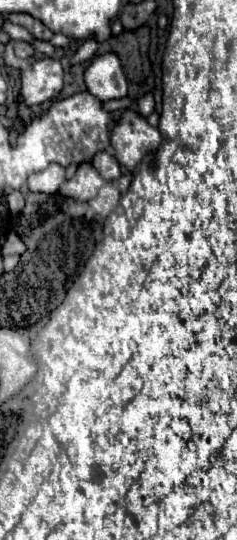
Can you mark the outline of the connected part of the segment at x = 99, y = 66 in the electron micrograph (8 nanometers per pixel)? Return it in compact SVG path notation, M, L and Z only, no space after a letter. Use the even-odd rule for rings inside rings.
M116 54L98 56L84 74L88 92L102 102L118 100L128 94L128 80L122 72L120 60Z

